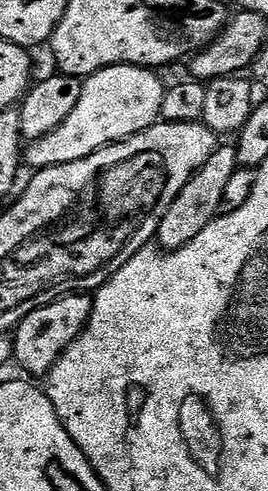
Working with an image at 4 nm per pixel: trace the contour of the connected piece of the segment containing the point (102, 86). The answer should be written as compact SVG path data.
M107 66L103 70L90 75L83 82L81 100L77 100L77 108L69 112L69 116L61 125L44 138L34 139L31 146L26 147L25 162L31 165L32 171L44 170L57 164L69 164L73 160L81 160L97 152L103 146L109 146L113 142L126 142L135 134L140 134L145 128L155 125L160 121L162 112L162 100L165 93L165 85L158 78L156 71L141 66Z

